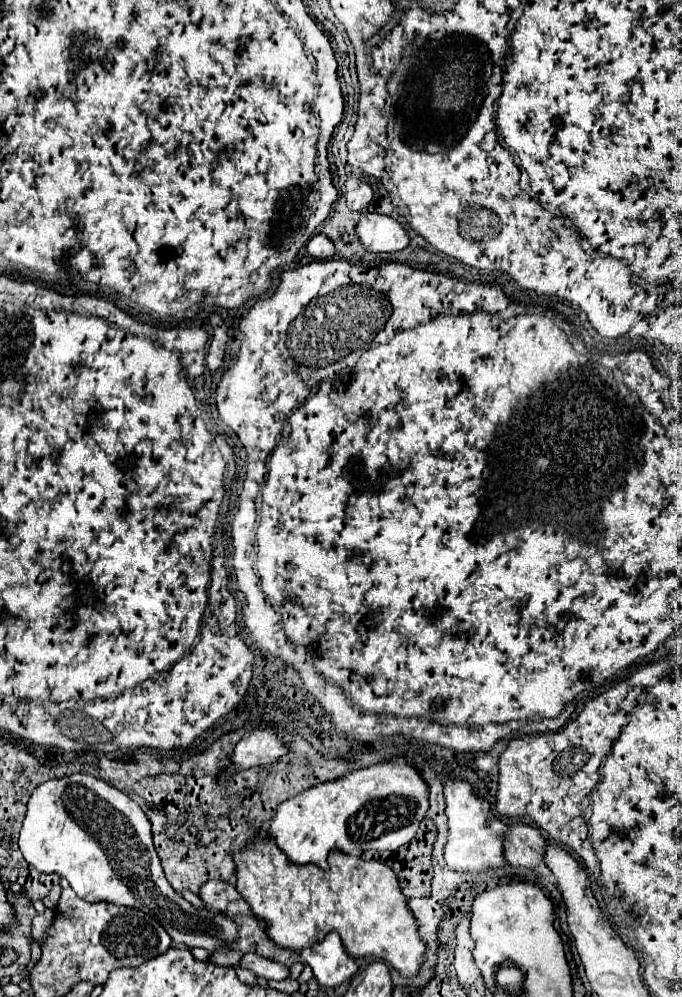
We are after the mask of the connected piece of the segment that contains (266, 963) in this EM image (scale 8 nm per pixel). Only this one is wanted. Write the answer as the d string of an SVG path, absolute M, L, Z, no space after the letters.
M249 953L249 971L253 971L259 977L275 979L275 981L289 977L289 969L285 965L275 963L271 959L265 959L265 957L259 957L257 953Z

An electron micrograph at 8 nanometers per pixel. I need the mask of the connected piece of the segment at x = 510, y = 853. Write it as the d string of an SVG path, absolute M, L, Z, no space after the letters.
M509 825L507 833L507 863L523 869L537 869L545 865L545 839L537 827Z

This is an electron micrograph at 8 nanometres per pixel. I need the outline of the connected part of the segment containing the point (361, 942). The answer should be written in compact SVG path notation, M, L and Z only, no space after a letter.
M269 837L251 839L247 847L241 849L241 853L233 855L233 859L239 877L237 891L251 905L255 917L267 925L267 935L275 945L291 951L303 951L323 941L327 933L337 931L348 954L355 959L375 957L385 963L389 961L389 965L395 967L403 977L415 977L421 971L421 965L425 963L427 943L419 935L419 921L415 921L417 917L409 911L407 897L403 895L397 875L389 865L379 861L365 861L353 855L333 853L329 857L327 871L317 865L299 867L291 863Z

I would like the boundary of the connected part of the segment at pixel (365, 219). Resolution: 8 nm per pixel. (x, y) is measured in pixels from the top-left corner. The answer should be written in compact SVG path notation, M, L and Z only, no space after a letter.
M361 213L355 233L361 245L367 251L375 251L375 253L379 251L395 253L407 247L409 243L409 237L405 229L401 227L401 223L387 215L379 215L379 213Z

